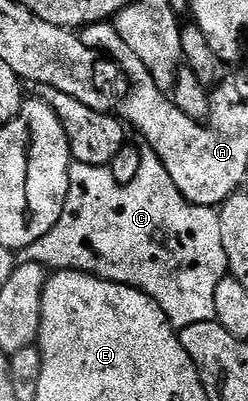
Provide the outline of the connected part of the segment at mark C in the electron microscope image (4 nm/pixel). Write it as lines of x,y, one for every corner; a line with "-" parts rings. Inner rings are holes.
143,146
141,153
140,173
136,173
136,181
131,183
118,183
109,167
71,162
68,197
64,201
60,221
56,221
56,225
52,225
40,241
17,252
17,262
39,263
54,271
86,271
89,275
140,289
152,297
160,309
164,309
175,329
215,322
216,285
220,285
220,281
228,275
218,212
213,207
188,202
180,189
172,185
168,169
164,169
160,157
156,157
152,148

